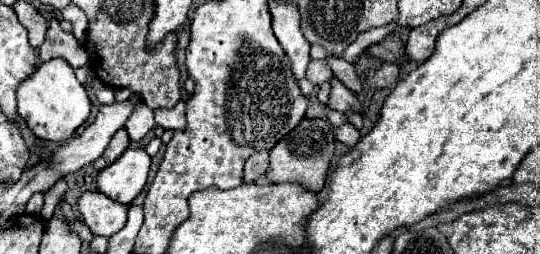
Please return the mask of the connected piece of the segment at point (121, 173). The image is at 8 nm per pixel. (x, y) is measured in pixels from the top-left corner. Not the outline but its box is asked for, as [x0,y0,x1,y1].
[97,147,151,205]

